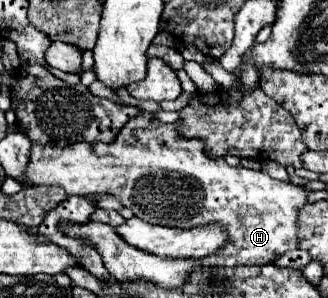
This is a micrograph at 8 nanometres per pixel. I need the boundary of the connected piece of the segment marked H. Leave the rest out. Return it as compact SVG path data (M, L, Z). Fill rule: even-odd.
M140 112L134 116L114 138L114 144L86 144L76 142L64 148L32 144L30 164L26 170L26 182L32 186L56 184L66 190L66 194L88 196L88 194L112 194L122 206L130 208L136 218L150 224L168 228L200 228L206 224L222 224L230 240L226 248L214 252L214 256L202 258L206 266L242 266L242 264L268 264L280 258L284 252L297 249L298 215L306 204L306 190L294 184L286 184L270 178L266 172L256 172L248 168L232 168L224 158L214 160L206 156L202 140L182 140L178 136L178 122L162 124L154 114Z

